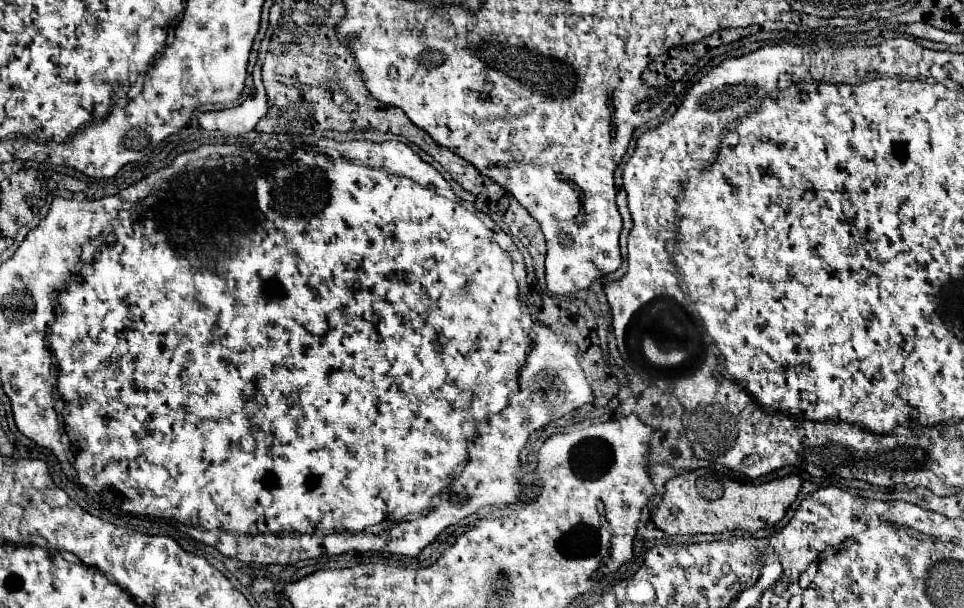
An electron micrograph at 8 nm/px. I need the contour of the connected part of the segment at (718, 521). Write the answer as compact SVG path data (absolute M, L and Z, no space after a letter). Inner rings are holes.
M707 468L679 474L665 482L665 494L659 506L651 512L653 524L669 536L721 534L727 530L761 530L775 526L795 502L801 490L801 478L791 474L779 480L751 484L735 482L729 476L711 474Z

